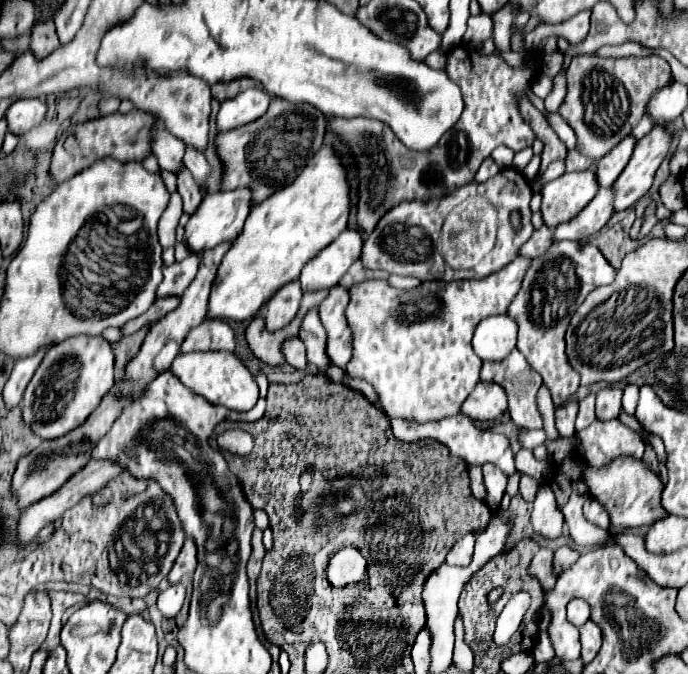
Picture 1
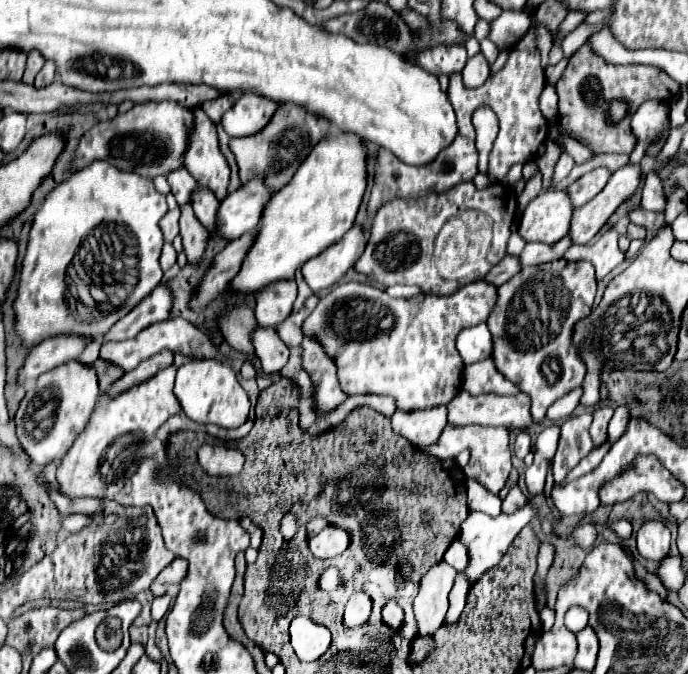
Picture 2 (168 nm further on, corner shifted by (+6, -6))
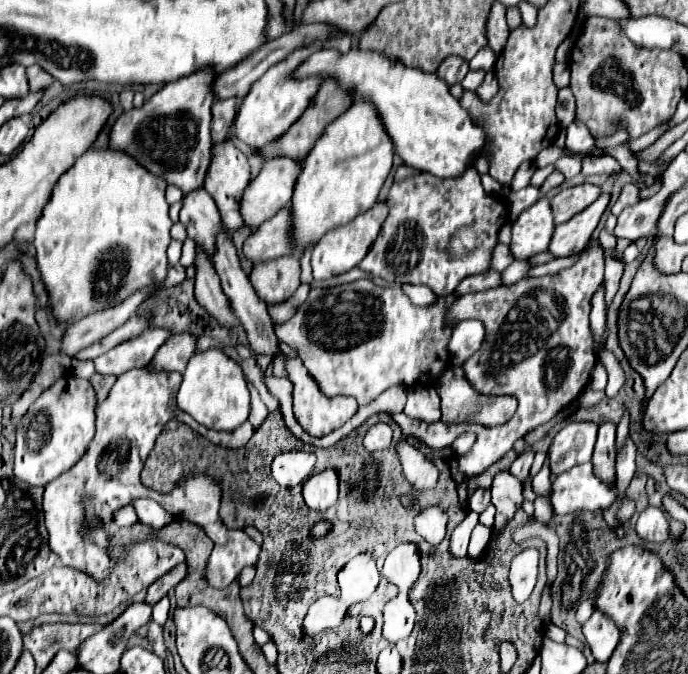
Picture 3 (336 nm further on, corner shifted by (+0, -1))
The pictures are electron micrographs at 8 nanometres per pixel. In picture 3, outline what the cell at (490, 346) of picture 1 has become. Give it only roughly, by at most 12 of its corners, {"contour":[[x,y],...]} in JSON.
{"contour":[[479,320],[455,324],[449,338],[453,366],[461,366],[485,338]]}

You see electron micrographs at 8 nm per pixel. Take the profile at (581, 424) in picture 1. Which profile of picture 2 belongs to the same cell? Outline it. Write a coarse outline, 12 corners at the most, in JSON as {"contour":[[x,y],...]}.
{"contour":[[589,411],[561,425],[553,477],[567,473],[593,449]]}

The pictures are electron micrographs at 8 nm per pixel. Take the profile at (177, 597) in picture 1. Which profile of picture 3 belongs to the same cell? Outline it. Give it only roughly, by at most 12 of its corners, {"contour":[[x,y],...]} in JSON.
{"contour":[[169,598],[153,606],[151,620],[159,626],[167,622],[169,614]]}

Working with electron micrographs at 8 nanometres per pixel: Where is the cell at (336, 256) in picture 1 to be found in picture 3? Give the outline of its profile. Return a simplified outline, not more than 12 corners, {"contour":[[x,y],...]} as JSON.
{"contour":[[387,202],[331,230],[313,246],[313,278],[355,268],[367,256]]}

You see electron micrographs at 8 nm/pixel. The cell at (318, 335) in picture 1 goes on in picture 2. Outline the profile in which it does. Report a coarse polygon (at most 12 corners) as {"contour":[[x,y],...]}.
{"contour":[[317,295],[277,327],[287,347],[301,347],[301,325],[317,307]]}

